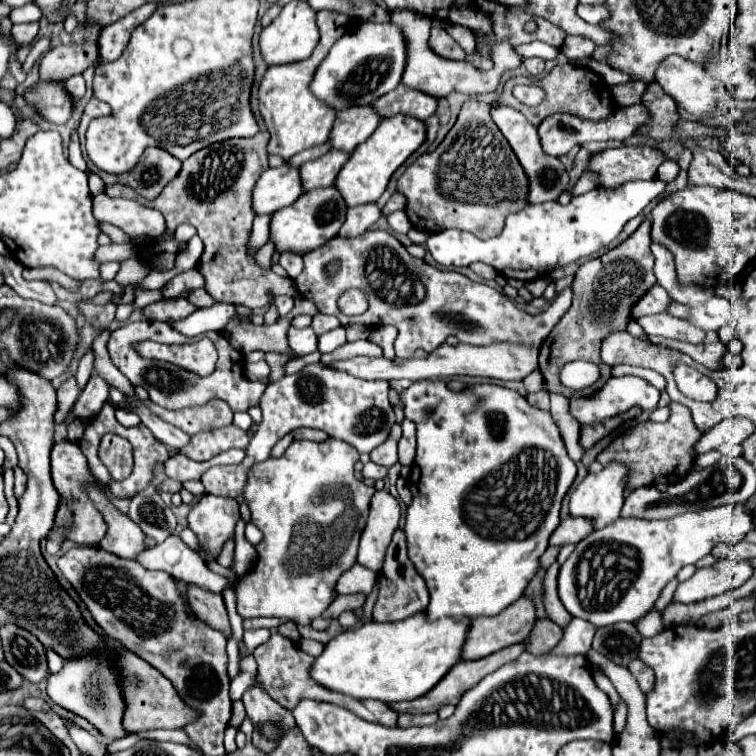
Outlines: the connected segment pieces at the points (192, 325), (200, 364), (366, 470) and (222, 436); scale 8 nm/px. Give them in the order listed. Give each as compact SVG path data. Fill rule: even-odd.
M217 303L209 309L199 309L185 319L167 321L167 323L171 329L175 329L187 337L197 337L208 331L220 331L234 315L236 315L235 305Z
M207 337L191 345L161 345L153 341L143 341L137 345L137 349L147 359L169 361L185 371L197 373L199 377L209 375L215 369L217 361L217 351Z
M369 461L369 463L363 467L363 475L377 481L377 479L385 479L385 477L387 477L387 469L383 469L383 467L375 465L373 461Z
M237 425L221 427L215 431L203 431L191 435L189 443L181 447L183 455L197 455L197 461L207 461L209 457L215 457L221 451L227 451L231 447L245 449L249 443L249 435L245 429L239 429Z

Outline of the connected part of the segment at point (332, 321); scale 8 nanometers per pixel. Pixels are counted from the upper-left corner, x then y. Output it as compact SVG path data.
M315 315L313 317L313 331L317 335L323 335L325 331L331 331L331 329L337 329L341 323L335 319L335 317L327 317L327 315Z

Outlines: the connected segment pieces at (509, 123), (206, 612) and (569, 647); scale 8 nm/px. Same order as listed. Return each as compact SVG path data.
M499 105L491 109L491 119L495 121L495 125L501 129L501 133L505 135L505 139L509 141L509 145L513 147L515 155L519 157L527 177L529 177L529 203L545 203L545 201L555 201L567 187L569 183L569 175L563 167L563 163L557 157L549 157L543 153L541 145L539 145L539 137L537 137L537 129L513 107L507 105Z
M189 585L189 603L195 611L195 615L205 621L205 625L211 625L213 629L221 631L231 637L231 625L227 617L227 609L223 603L223 597L217 593L207 593L199 589L197 585Z
M573 617L569 621L569 625L565 627L565 635L563 641L559 641L559 645L551 651L557 655L575 655L575 653L587 653L591 649L591 639L593 639L593 629L597 629L595 625L591 625L585 619L577 619Z

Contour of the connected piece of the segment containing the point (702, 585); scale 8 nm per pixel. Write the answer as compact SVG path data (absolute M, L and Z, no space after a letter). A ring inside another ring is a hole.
M729 555L725 559L719 559L711 567L697 569L697 573L691 579L677 587L673 599L679 603L703 601L707 597L715 597L741 587L751 575L753 575L751 561Z

